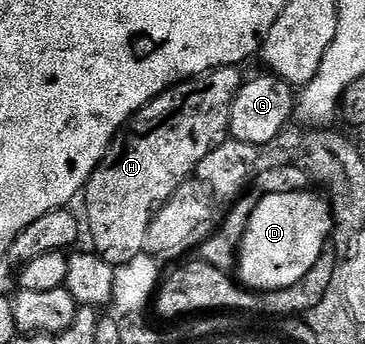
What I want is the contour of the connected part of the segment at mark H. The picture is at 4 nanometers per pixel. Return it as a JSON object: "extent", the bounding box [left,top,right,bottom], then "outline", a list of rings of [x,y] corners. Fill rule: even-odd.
{"extent":[82,66,242,268],"outline":[[[222,66],[171,86],[153,102],[142,107],[112,141],[112,147],[106,152],[100,169],[92,173],[82,191],[82,202],[88,205],[86,234],[92,237],[91,249],[113,268],[144,253],[146,231],[150,229],[152,217],[162,208],[162,204],[166,204],[166,200],[170,200],[170,196],[174,196],[174,192],[178,192],[183,182],[195,175],[196,166],[230,138],[230,108],[242,85],[240,72],[235,66]]]}

